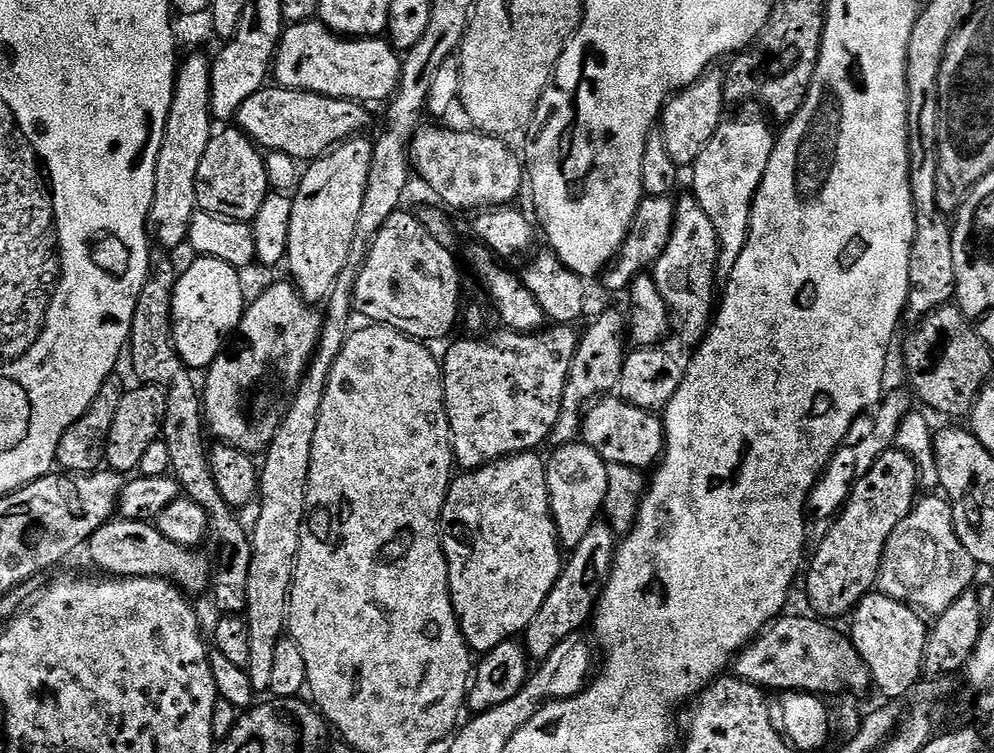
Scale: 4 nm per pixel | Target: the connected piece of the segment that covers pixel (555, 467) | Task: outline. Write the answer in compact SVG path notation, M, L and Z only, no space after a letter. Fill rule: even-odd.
M564 444L546 460L548 470L548 493L556 533L561 545L571 550L597 527L606 502L606 470L608 463L589 444Z

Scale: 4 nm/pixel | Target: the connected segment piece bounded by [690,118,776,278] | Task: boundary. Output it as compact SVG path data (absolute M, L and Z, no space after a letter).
M725 119L714 138L706 142L706 150L698 154L695 164L690 168L691 191L702 210L706 210L708 217L716 222L716 233L720 239L716 274L720 278L727 278L732 273L734 262L738 262L738 254L742 254L746 246L752 203L776 145L776 136L771 128L773 125L767 119L764 120Z

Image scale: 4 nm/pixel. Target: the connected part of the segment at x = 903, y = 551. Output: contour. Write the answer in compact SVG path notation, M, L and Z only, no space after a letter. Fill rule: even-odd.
M945 497L919 499L910 514L898 522L896 530L880 559L879 583L884 595L898 593L898 599L904 604L937 616L973 587L978 565L953 528L953 510ZM899 572L900 584L896 581Z

